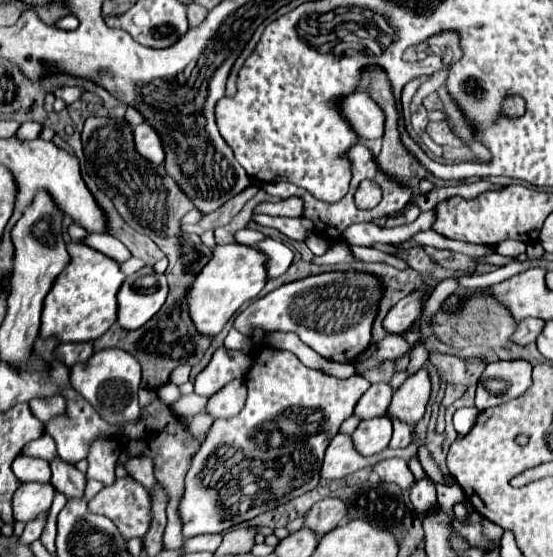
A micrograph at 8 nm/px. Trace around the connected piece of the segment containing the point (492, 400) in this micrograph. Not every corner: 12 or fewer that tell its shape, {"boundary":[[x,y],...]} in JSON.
{"boundary":[[526,360],[486,364],[476,408],[520,398],[532,386]]}

